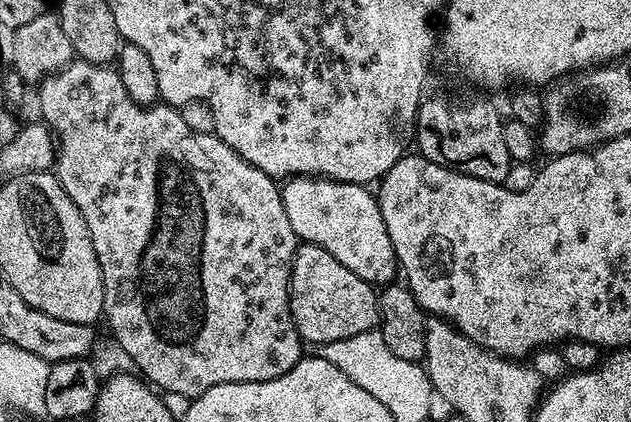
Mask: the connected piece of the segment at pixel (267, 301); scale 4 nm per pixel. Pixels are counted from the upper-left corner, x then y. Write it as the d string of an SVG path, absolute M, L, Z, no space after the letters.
M74 59L65 69L45 77L37 89L41 120L50 126L56 138L58 182L64 191L68 191L68 199L80 207L80 215L84 215L84 223L88 223L88 235L92 235L92 247L96 247L96 259L104 279L104 322L110 328L112 341L132 357L135 370L163 394L175 393L185 399L196 398L212 387L220 387L220 383L256 383L292 371L304 356L304 342L296 331L290 310L290 272L300 242L292 231L292 223L288 223L288 211L284 211L279 182L260 171L260 167L252 167L252 163L236 155L236 151L213 132L197 133L178 114L181 112L175 106L165 103L138 105L128 91L124 91L117 68L110 65Z

